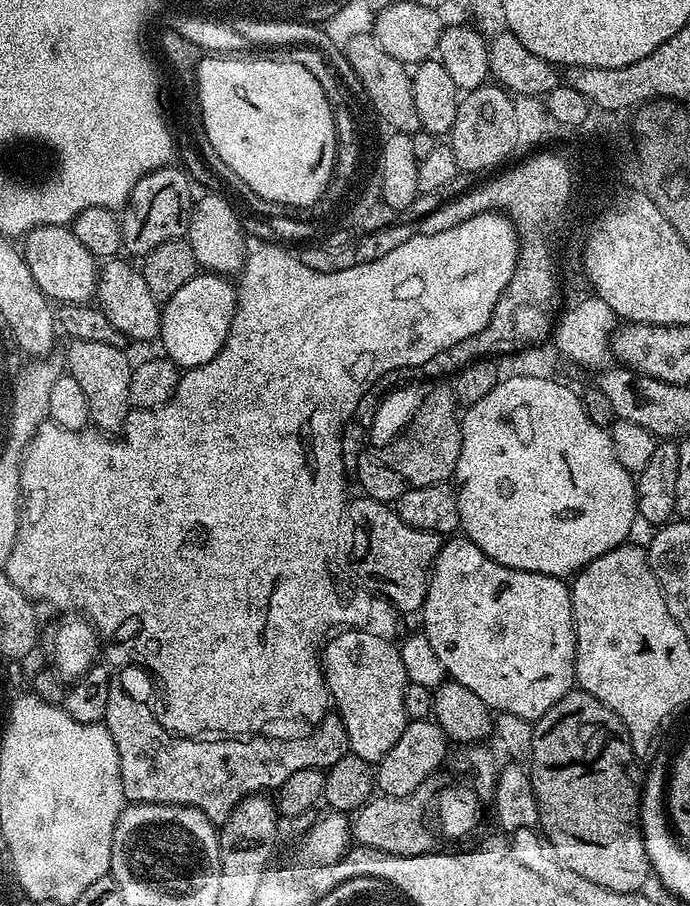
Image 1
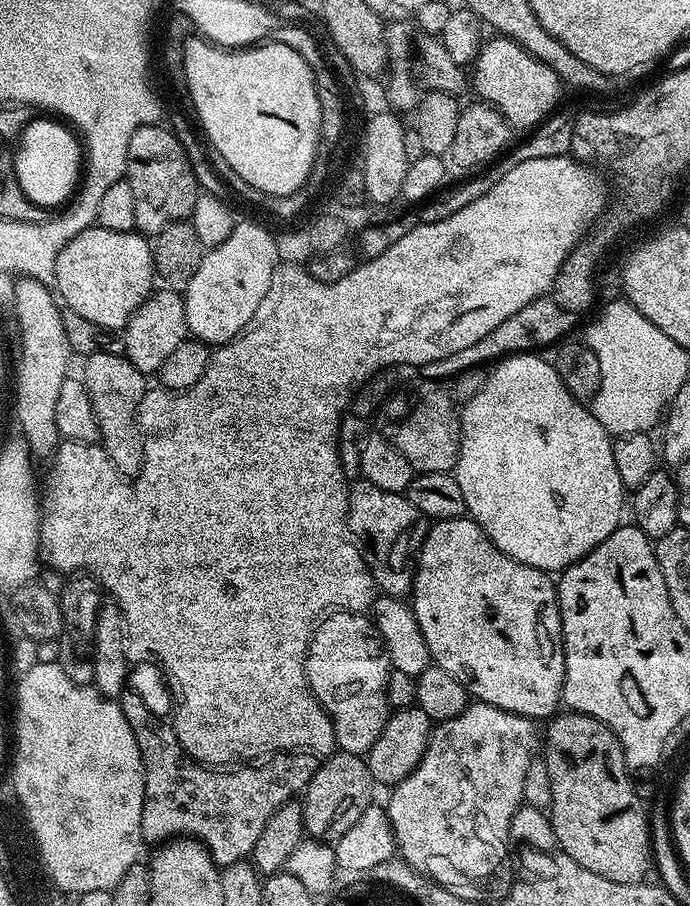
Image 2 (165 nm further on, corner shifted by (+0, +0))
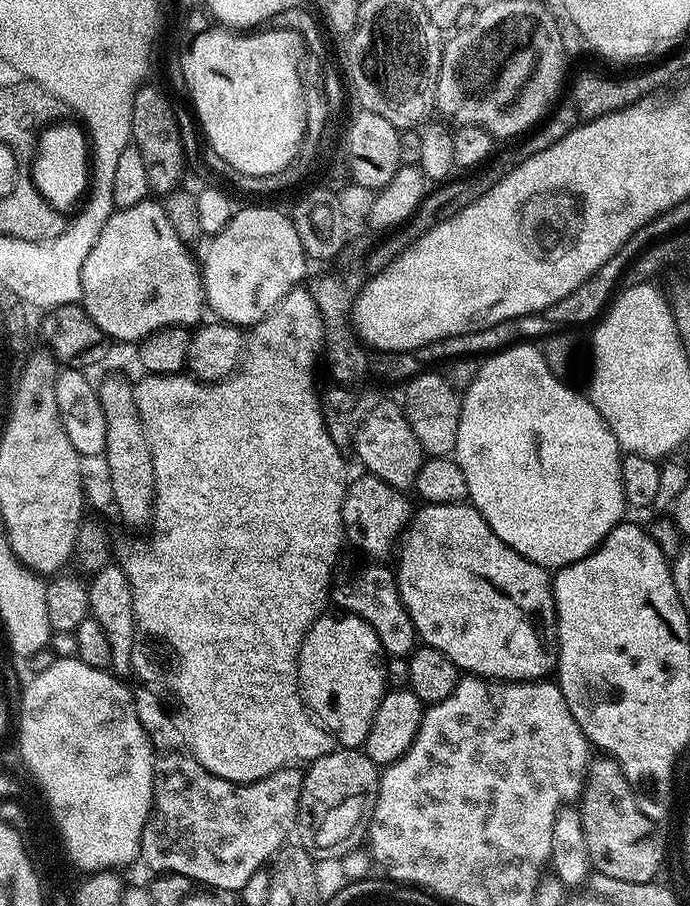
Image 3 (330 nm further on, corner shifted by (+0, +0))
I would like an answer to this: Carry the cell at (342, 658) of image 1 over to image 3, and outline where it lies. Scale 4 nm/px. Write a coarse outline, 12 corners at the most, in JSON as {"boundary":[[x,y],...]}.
{"boundary":[[333,614],[304,645],[309,700],[360,750],[386,691],[365,620]]}

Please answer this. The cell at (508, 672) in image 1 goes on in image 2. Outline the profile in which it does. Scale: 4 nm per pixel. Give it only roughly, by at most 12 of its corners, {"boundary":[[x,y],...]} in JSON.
{"boundary":[[467,515],[410,603],[433,665],[537,722],[561,707],[553,577]]}

